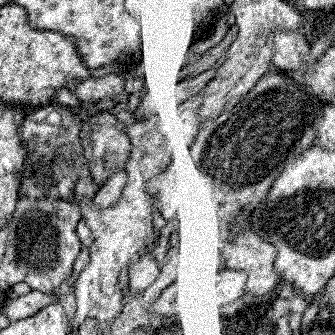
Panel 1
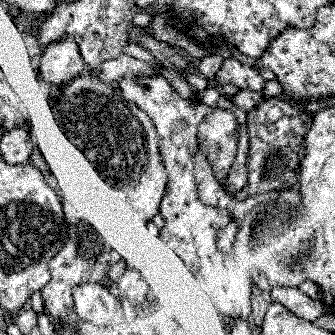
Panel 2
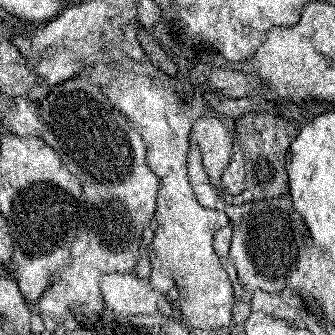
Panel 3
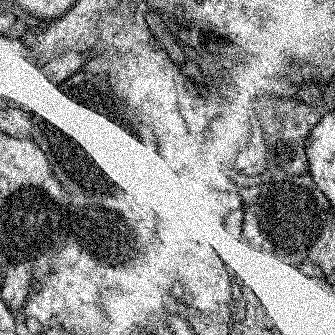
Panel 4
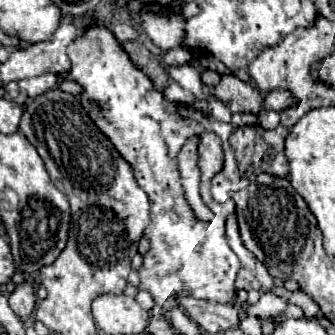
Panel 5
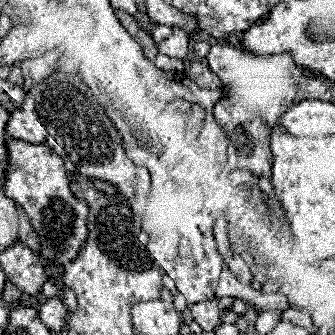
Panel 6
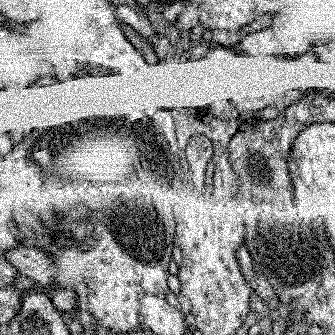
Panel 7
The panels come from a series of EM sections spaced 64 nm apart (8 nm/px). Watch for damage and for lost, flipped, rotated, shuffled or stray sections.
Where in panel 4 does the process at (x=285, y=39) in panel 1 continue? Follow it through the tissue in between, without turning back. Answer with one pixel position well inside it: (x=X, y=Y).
(x=66, y=65)

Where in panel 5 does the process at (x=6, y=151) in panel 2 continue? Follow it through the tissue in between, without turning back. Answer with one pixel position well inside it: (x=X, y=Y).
(x=4, y=115)

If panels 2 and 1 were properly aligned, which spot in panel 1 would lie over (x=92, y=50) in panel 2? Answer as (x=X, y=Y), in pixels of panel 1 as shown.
(x=265, y=46)

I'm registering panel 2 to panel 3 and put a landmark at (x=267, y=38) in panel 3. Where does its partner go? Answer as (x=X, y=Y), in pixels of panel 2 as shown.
(x=283, y=38)

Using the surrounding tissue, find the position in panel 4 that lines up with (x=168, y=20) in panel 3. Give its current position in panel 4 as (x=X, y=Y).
(x=174, y=6)

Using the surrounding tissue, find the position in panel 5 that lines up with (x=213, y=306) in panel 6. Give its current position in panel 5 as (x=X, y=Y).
(x=231, y=300)

